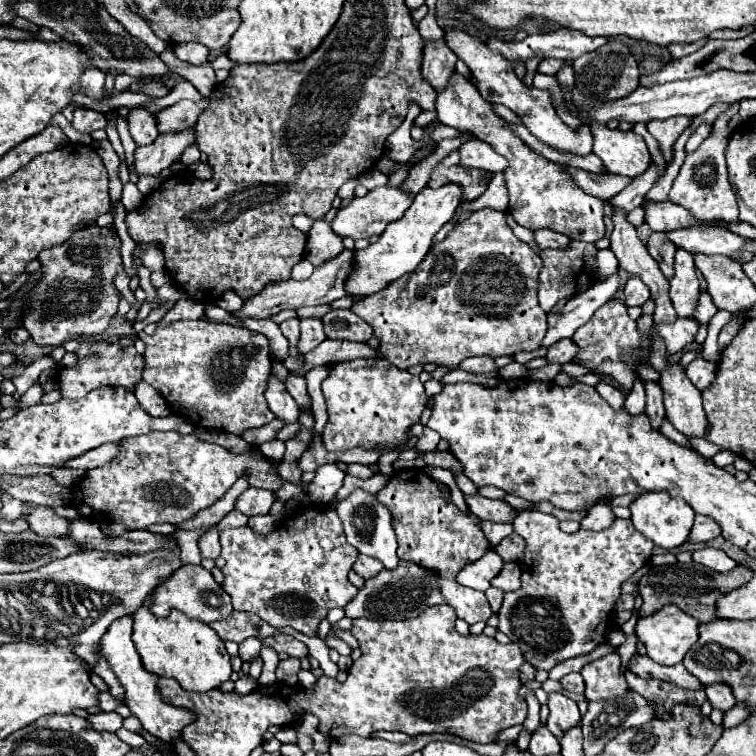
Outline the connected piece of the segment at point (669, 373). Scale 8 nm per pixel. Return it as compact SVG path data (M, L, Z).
M655 339L655 351L651 357L651 363L655 369L661 369L661 389L663 389L663 401L665 401L665 409L667 409L667 419L671 421L671 425L681 431L687 437L705 437L707 429L709 429L709 421L705 417L703 405L701 405L701 393L693 387L693 383L687 379L685 371L679 365L667 367L667 355L665 355L665 345L661 343L661 339Z

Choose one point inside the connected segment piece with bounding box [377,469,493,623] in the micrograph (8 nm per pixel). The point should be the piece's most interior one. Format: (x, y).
(431, 532)

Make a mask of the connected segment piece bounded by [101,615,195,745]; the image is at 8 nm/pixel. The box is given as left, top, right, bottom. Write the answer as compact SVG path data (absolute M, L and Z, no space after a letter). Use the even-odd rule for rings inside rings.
M131 615L121 617L115 623L111 623L111 627L107 629L107 633L101 637L103 655L107 657L111 669L115 671L115 675L121 681L121 685L125 687L125 691L127 691L127 707L141 721L143 729L149 731L151 735L155 735L157 739L173 745L173 741L181 739L181 731L191 721L195 721L195 715L189 713L189 709L179 709L179 707L167 705L167 703L163 703L159 699L159 693L157 693L157 679L159 677L153 675L153 673L149 673L149 671L145 671L131 635L133 635L133 617Z

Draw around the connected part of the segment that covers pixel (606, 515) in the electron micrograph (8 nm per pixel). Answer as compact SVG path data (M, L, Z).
M599 503L599 505L593 505L593 509L589 509L585 519L581 521L581 529L601 531L601 529L607 529L613 521L615 521L615 515L613 515L611 507Z

